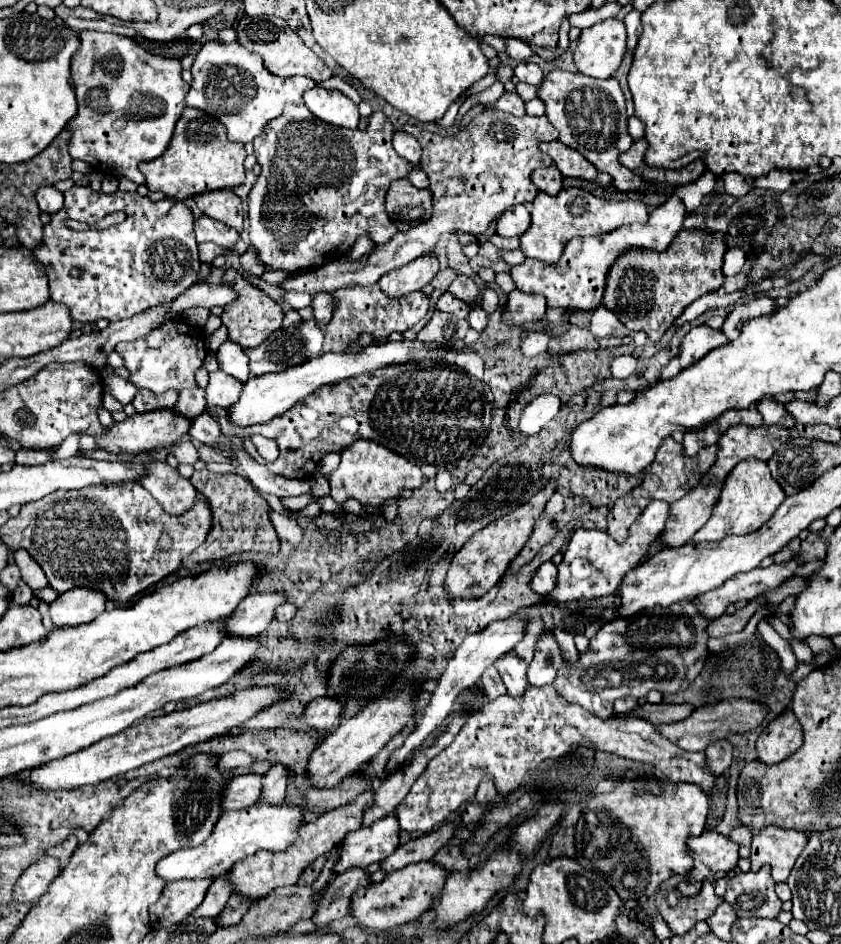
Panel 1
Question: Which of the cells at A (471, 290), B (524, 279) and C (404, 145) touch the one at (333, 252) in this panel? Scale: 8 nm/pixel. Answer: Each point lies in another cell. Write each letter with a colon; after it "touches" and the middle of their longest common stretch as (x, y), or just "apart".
A: apart
B: apart
C: touches (397, 152)

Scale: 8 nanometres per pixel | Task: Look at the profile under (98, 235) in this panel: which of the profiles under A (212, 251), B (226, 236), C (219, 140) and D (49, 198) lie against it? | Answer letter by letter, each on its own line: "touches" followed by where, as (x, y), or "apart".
A: touches (198, 254)
B: touches (194, 232)
C: touches (173, 199)
D: touches (62, 205)

